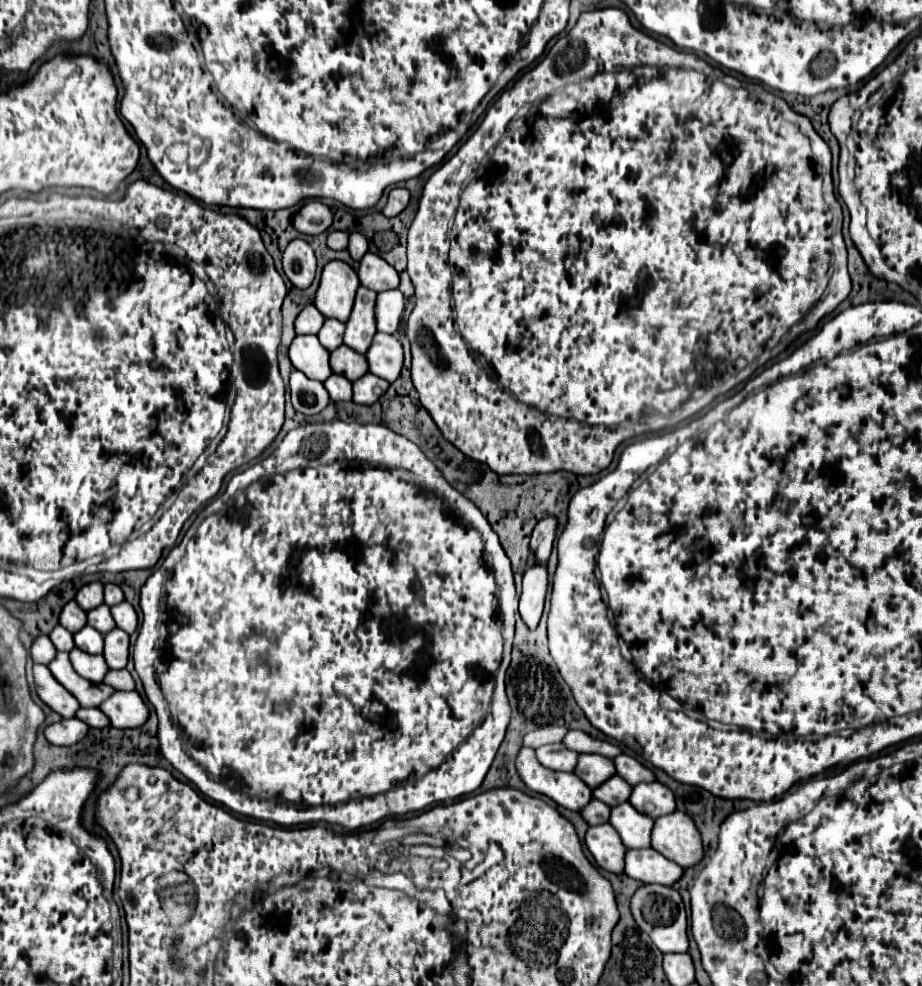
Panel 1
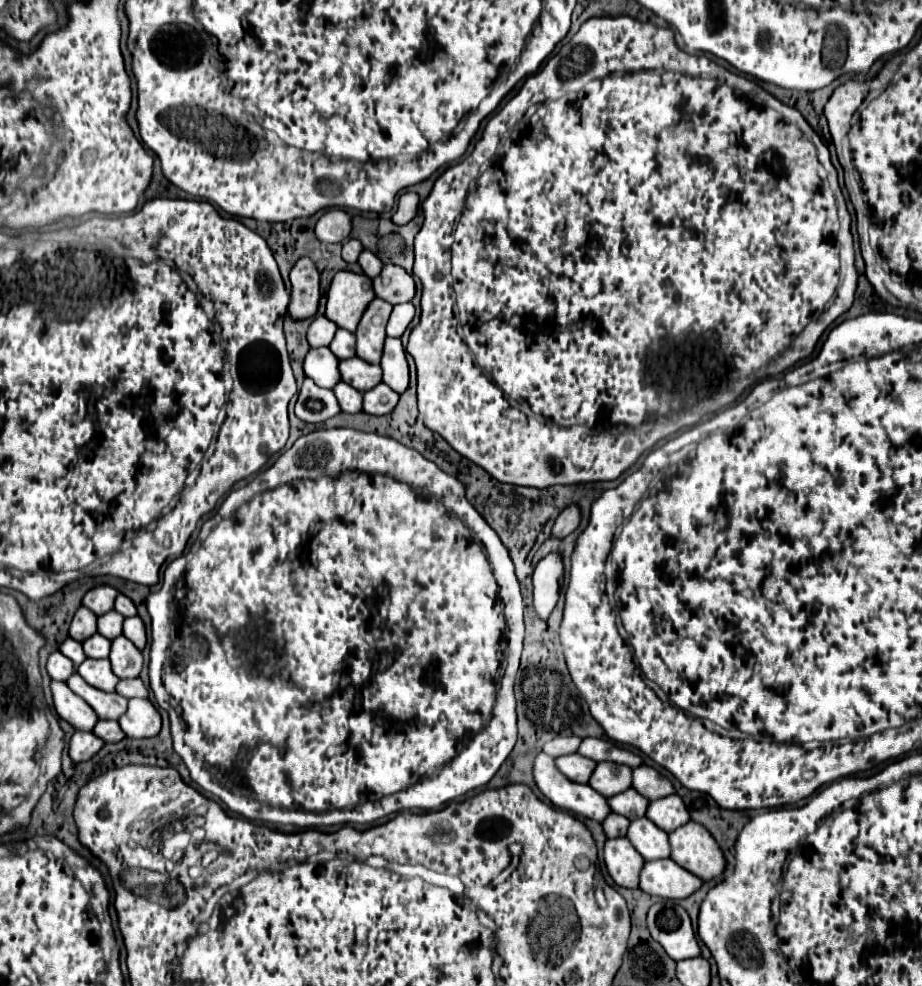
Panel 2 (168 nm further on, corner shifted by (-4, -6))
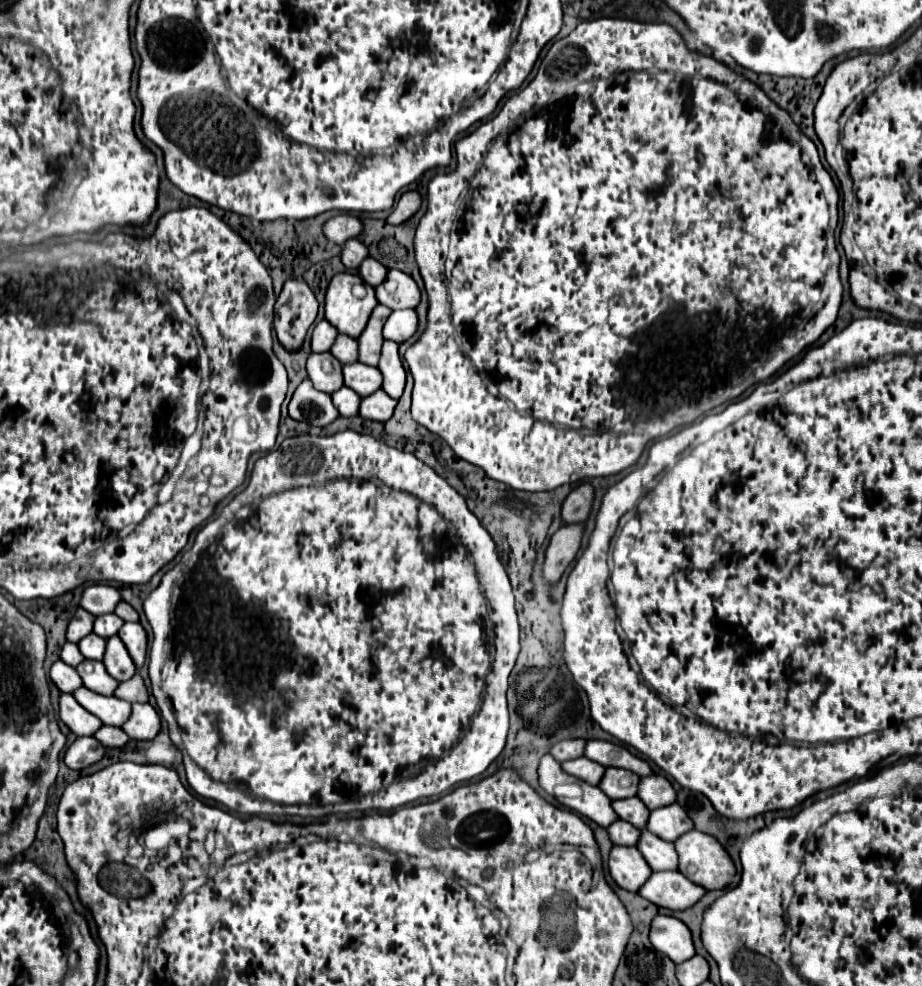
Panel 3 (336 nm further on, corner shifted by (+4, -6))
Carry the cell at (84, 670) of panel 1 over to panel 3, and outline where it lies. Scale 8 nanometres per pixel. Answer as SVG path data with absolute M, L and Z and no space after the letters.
M83 660L75 670L81 676L83 686L97 692L97 694L111 696L113 690L117 688L117 684L119 684L107 674L103 662L97 662L97 660Z

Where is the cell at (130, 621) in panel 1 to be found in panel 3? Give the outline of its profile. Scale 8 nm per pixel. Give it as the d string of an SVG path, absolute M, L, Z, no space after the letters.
M125 622L119 630L119 638L127 646L135 666L141 668L145 662L145 652L147 652L147 634L143 626L139 622Z

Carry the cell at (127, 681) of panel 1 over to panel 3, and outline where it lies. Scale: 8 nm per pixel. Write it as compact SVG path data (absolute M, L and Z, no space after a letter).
M135 674L133 678L121 682L115 690L115 696L121 698L121 700L127 700L127 702L147 702L147 688L141 680L139 674Z

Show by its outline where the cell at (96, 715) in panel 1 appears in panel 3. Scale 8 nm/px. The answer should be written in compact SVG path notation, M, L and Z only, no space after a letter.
M101 726L97 732L95 732L95 738L107 746L107 748L117 748L117 746L125 746L129 736L117 728L117 726Z

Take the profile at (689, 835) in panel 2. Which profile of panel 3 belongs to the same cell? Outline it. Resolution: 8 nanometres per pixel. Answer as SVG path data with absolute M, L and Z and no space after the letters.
M689 830L675 840L679 872L705 890L725 888L735 876L735 866L721 844L699 830Z

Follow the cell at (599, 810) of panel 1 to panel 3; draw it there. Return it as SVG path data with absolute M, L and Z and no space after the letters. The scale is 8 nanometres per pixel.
M615 820L615 822L607 828L607 832L609 832L609 838L611 838L613 844L633 846L633 844L637 844L637 832L641 832L641 830L637 830L635 826L631 826L631 824L625 822L625 820Z

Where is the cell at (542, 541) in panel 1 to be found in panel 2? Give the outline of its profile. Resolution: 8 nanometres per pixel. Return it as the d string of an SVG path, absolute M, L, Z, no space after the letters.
M571 504L567 506L559 518L555 520L555 526L553 526L553 536L555 538L565 538L567 534L571 534L577 526L581 524L581 510L577 504Z

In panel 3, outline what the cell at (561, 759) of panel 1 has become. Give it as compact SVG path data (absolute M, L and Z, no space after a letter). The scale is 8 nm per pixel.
M579 756L579 758L573 758L573 760L565 760L561 764L561 768L567 774L571 774L571 776L575 776L575 778L587 782L587 784L593 784L593 786L599 784L599 780L601 780L601 776L605 772L601 764L597 764L593 760L587 760L585 756Z

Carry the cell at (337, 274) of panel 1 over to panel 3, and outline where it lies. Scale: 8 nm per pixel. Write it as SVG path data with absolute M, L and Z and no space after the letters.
M341 272L331 278L325 292L325 318L341 334L351 338L357 338L363 332L365 320L369 320L369 312L377 306L373 286L367 286L365 298L355 298L351 294L355 282L361 282L357 274Z

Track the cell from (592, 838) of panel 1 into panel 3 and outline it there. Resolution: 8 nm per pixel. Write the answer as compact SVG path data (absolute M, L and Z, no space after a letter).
M613 846L607 864L615 884L629 892L637 892L651 872L649 864L641 860L641 854L633 846Z

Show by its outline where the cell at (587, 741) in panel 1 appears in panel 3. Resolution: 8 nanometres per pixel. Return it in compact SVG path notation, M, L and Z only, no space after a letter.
M587 740L585 744L585 756L593 762L599 762L601 766L615 766L615 768L625 768L635 772L637 776L647 776L651 774L651 768L645 760L633 756L627 748L619 744L611 744L605 740Z

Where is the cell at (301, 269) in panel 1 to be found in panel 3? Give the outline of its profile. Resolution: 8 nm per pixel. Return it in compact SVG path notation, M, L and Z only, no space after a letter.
M289 278L275 302L275 332L287 350L297 350L317 316L319 302L305 280Z

